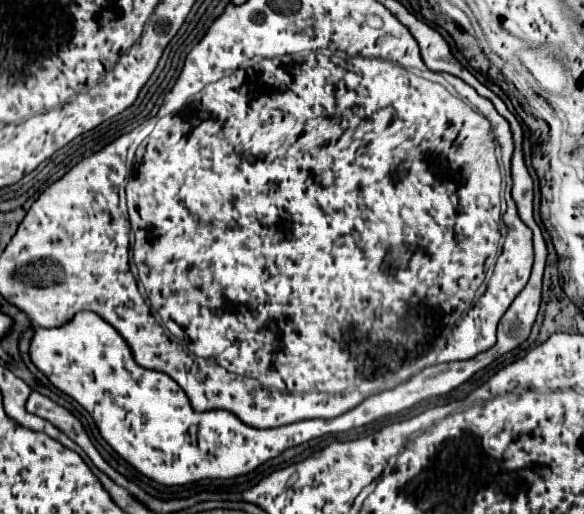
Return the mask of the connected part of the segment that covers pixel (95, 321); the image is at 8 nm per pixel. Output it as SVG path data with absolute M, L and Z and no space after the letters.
M496 102L496 110L510 122L514 134L514 156L512 156L512 198L518 206L518 214L524 224L534 232L534 250L536 260L532 268L532 276L526 288L516 296L508 312L502 316L498 324L498 340L488 352L480 352L472 360L446 362L428 366L422 372L414 374L408 382L368 396L356 408L336 416L336 418L318 418L318 420L302 420L296 424L288 424L284 428L274 430L258 430L240 424L226 410L211 410L208 412L192 412L188 398L180 392L180 386L166 374L156 370L146 370L136 364L128 344L124 338L100 316L92 312L78 312L68 324L60 328L38 328L30 346L32 362L48 376L48 380L68 396L72 396L78 404L82 404L92 416L102 434L102 438L138 472L166 484L188 484L204 478L232 478L246 472L252 472L262 462L282 454L286 448L298 446L306 440L318 438L322 434L346 432L364 424L370 424L378 418L402 412L426 398L448 394L450 390L464 384L472 374L486 368L498 356L518 348L528 336L530 328L536 320L540 298L542 298L542 274L546 264L546 242L538 224L534 222L534 182L526 170L524 154L522 154L522 126L510 114L504 102Z

